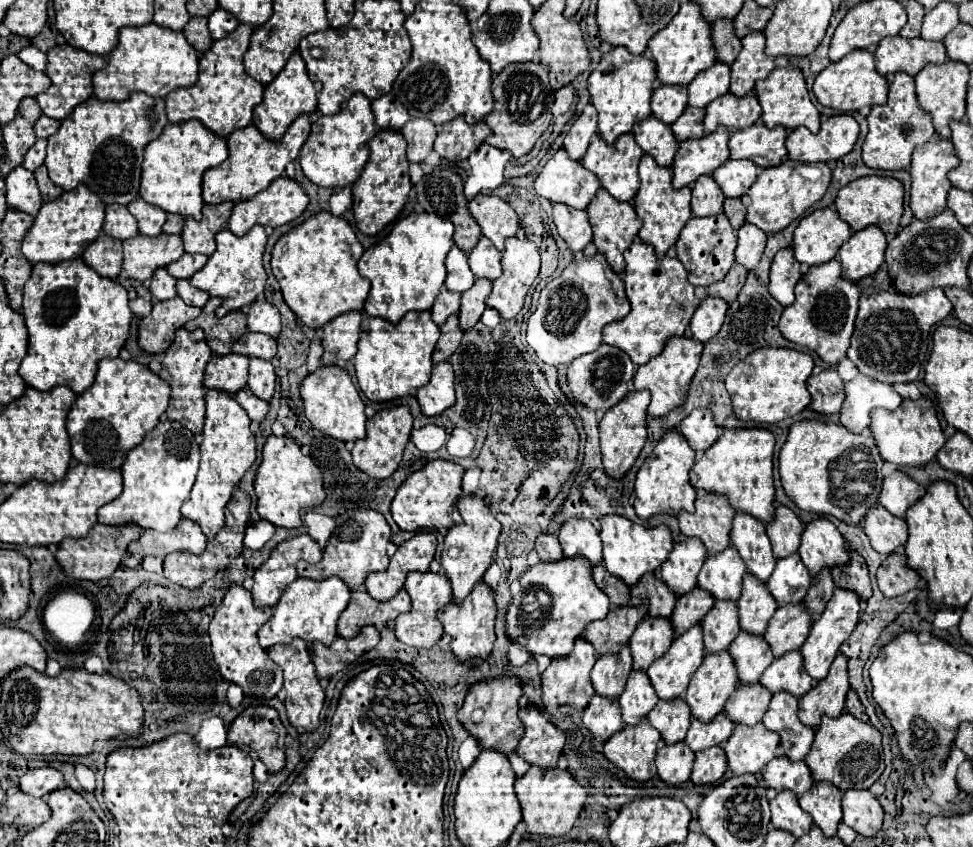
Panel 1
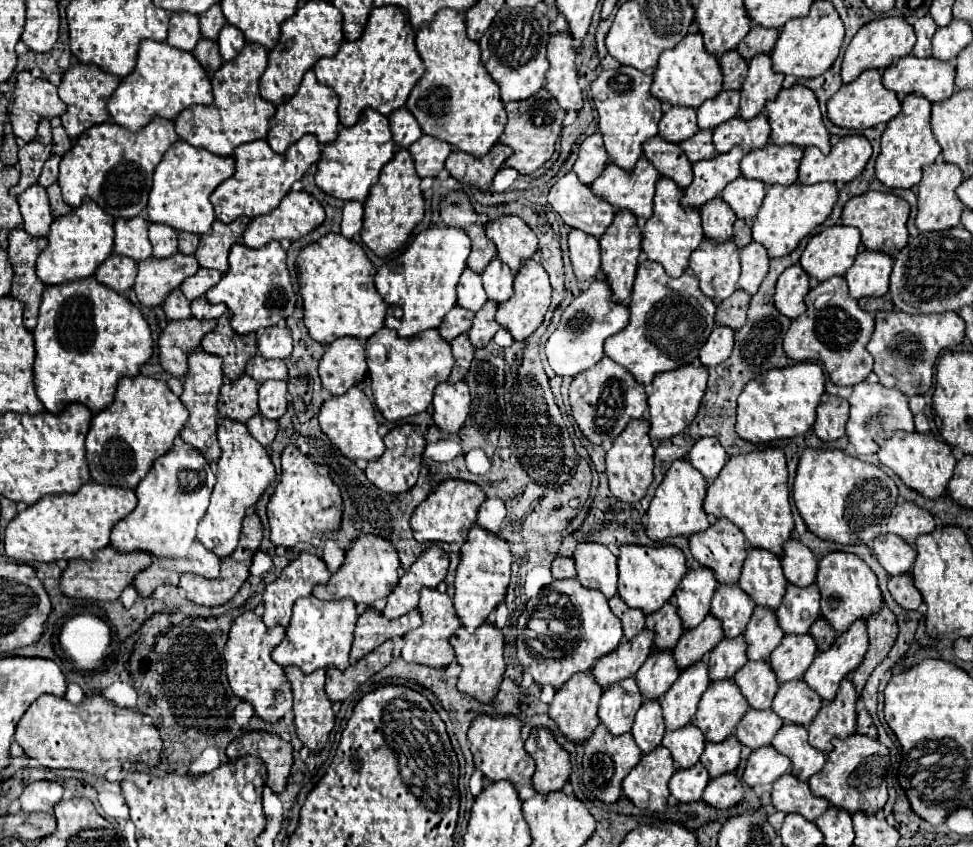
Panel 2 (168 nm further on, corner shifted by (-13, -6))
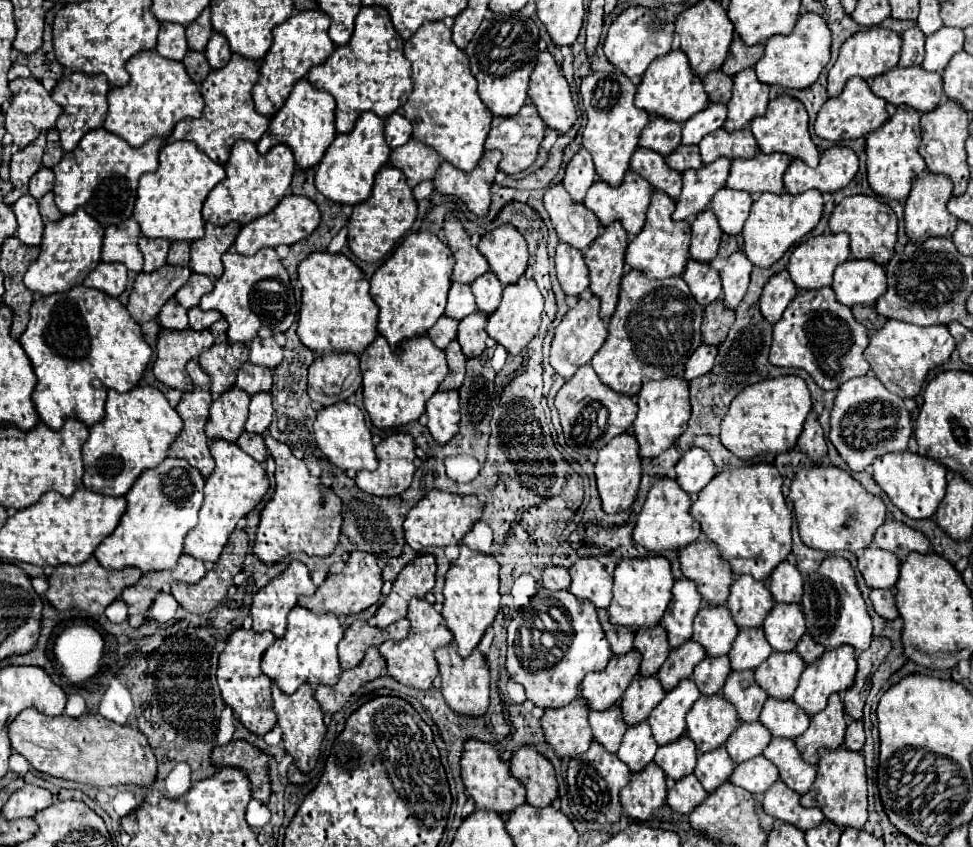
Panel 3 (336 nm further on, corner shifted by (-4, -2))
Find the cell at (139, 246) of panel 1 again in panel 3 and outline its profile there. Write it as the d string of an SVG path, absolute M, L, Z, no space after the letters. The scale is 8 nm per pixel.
M165 265L153 273L137 273L133 291L129 295L127 311L137 323L145 323L157 317L157 311L167 299L171 299L179 287L185 285L191 271L189 267Z

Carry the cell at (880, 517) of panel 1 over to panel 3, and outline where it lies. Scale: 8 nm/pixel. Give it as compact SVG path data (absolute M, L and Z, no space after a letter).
M869 545L859 553L859 571L863 573L871 589L873 587L881 587L881 589L895 587L899 579L899 567L901 567L899 557L881 547Z

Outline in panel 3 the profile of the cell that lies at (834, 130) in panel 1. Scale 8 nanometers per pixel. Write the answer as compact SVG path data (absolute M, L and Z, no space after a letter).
M833 145L825 149L815 169L805 165L805 161L801 159L793 159L783 175L785 191L787 193L801 193L807 189L819 189L821 193L839 191L855 177L857 165L859 159L855 151L845 145Z

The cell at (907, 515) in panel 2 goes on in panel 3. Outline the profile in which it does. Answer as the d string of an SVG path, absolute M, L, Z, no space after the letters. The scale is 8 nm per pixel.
M887 517L883 521L883 525L875 533L873 543L881 549L893 551L901 561L905 561L911 551L929 551L929 539L923 531L917 531L901 521L895 521L893 517Z

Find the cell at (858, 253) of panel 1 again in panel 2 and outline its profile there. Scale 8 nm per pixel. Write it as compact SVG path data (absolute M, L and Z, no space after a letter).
M862 251L846 271L850 297L882 297L888 293L892 259L880 251Z

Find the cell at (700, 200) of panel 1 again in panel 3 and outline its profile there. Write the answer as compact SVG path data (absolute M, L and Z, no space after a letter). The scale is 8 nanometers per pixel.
M711 209L701 211L693 221L693 235L691 235L691 259L695 261L713 261L721 243L721 227L715 219L715 213Z

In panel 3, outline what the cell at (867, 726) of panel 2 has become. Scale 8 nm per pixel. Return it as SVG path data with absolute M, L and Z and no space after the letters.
M853 719L847 727L845 733L845 747L853 749L853 751L861 751L865 743L865 731L863 731L863 723L859 719Z

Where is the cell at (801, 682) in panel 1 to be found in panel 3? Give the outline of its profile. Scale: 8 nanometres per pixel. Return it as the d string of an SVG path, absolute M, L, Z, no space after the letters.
M769 697L761 709L759 721L771 731L773 737L795 739L809 727L809 715L793 699L773 699Z

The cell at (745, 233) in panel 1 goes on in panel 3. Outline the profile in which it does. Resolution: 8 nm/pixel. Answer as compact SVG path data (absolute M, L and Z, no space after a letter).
M739 249L727 257L723 269L719 271L721 281L723 281L723 301L731 309L735 309L745 297L747 287L749 287L751 269L753 269L753 263L747 259L745 251Z

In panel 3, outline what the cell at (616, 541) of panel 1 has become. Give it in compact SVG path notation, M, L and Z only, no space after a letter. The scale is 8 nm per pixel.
M623 557L613 571L613 601L607 609L611 623L635 629L659 623L665 613L665 607L669 605L671 587L671 563L665 557Z

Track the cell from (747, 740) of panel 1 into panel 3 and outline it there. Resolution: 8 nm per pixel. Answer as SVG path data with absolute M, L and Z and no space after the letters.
M757 755L753 759L735 765L731 773L731 783L751 793L765 793L775 781L777 781L777 767L763 755Z

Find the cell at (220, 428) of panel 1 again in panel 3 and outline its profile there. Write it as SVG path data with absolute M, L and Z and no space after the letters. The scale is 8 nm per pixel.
M213 439L211 455L215 459L215 469L205 483L205 501L199 509L199 523L185 537L185 553L205 563L215 563L219 559L237 521L245 517L265 497L269 489L269 477L263 465L249 457L245 451L241 451L237 443Z

